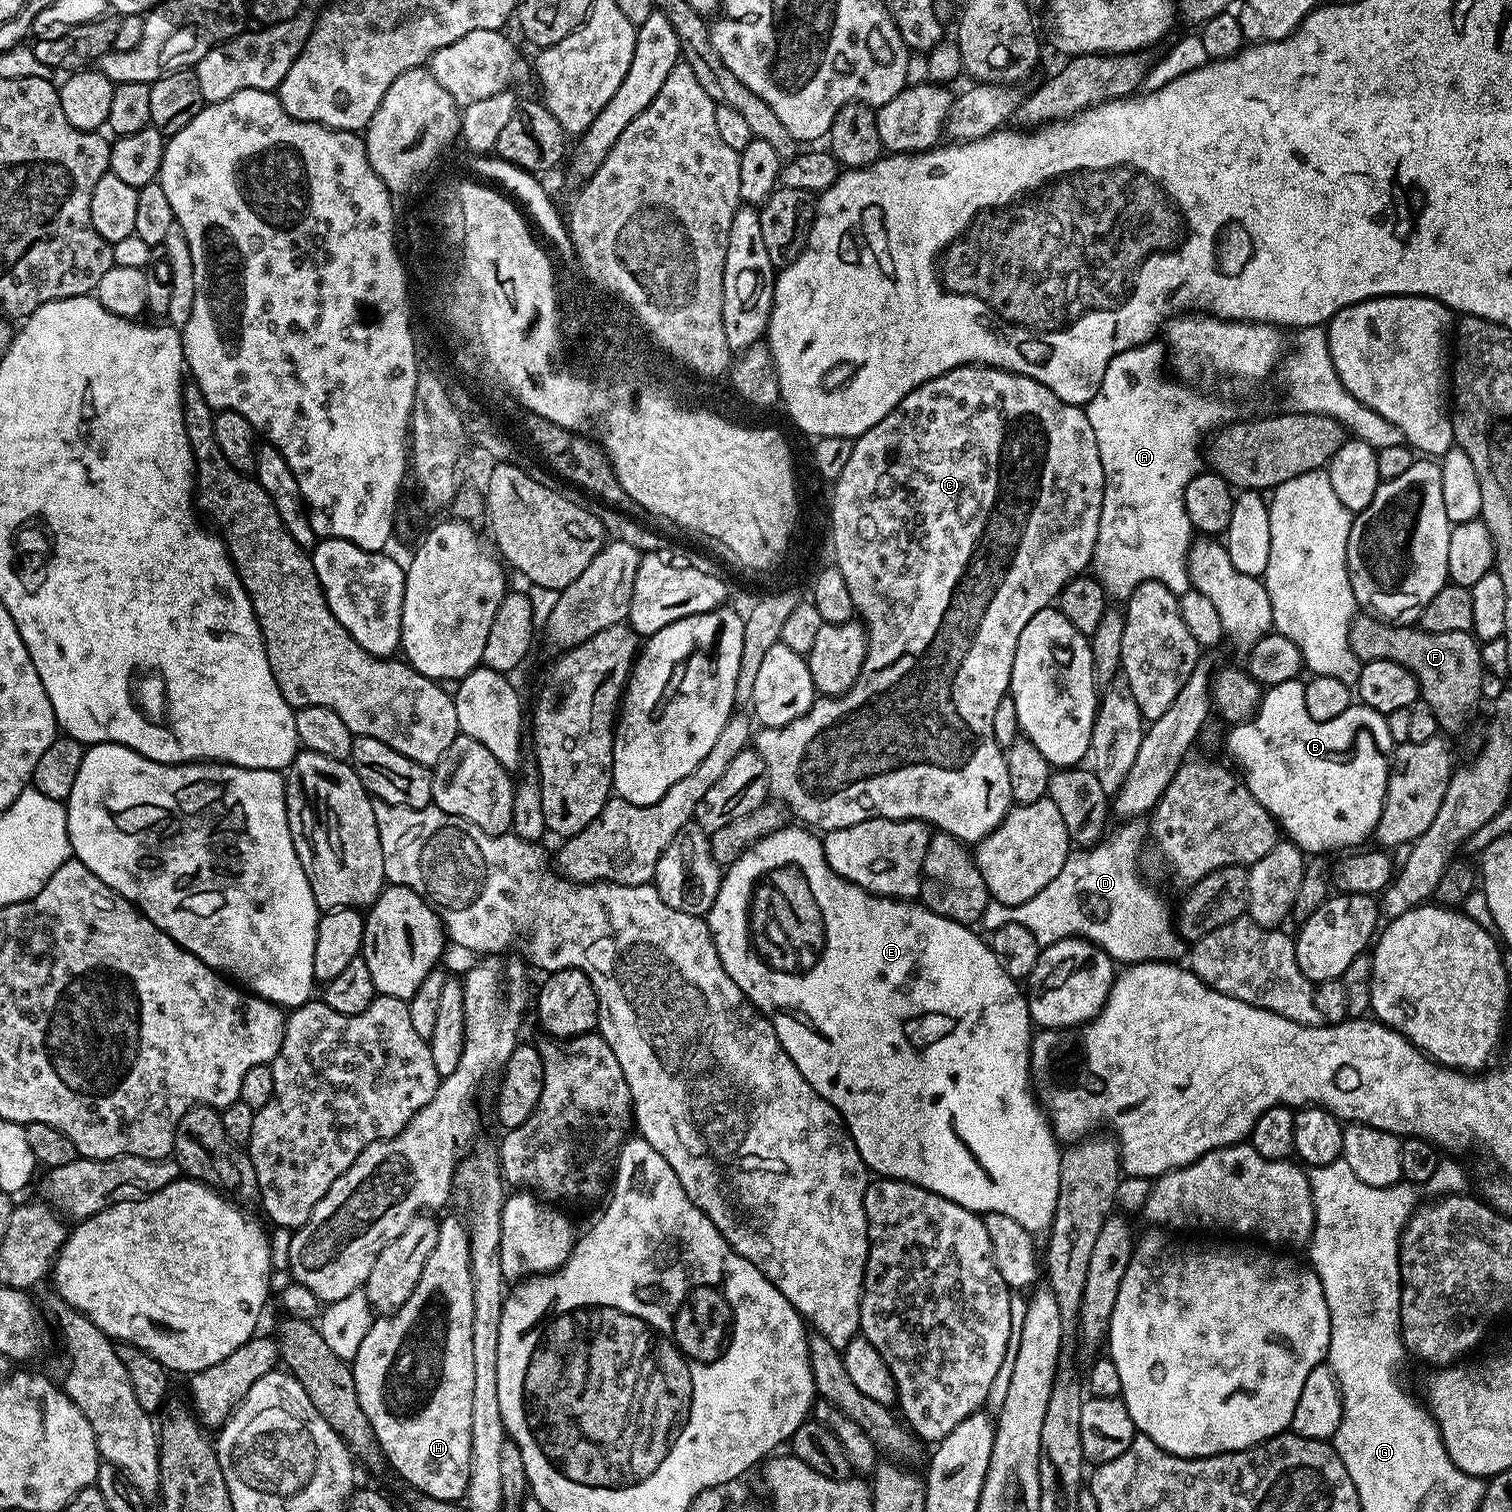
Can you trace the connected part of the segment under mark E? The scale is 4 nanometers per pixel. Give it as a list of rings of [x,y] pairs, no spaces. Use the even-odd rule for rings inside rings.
[[[785,826],[779,828],[776,832],[769,832],[767,836],[760,837],[756,843],[750,845],[741,854],[738,862],[727,865],[726,871],[723,873],[720,889],[718,890],[718,898],[714,898],[714,906],[709,910],[706,919],[708,921],[708,929],[712,935],[712,941],[718,950],[718,958],[722,962],[726,974],[730,978],[734,978],[734,982],[744,991],[748,1001],[774,1026],[778,1042],[786,1050],[786,1054],[790,1054],[794,1066],[798,1066],[798,1070],[804,1075],[806,1082],[810,1082],[810,1086],[815,1088],[826,1102],[830,1102],[830,1106],[834,1106],[839,1110],[840,1115],[844,1117],[845,1124],[848,1125],[848,1133],[852,1135],[854,1142],[858,1146],[858,1154],[862,1154],[864,1163],[868,1165],[873,1173],[889,1180],[905,1180],[911,1184],[917,1184],[977,1214],[990,1212],[1006,1214],[1006,1218],[1014,1218],[1014,1222],[1018,1222],[1018,1226],[1022,1226],[1027,1232],[1033,1234],[1039,1234],[1039,1232],[1041,1234],[1047,1233],[1051,1229],[1054,1210],[1058,1202],[1061,1149],[1058,1147],[1058,1141],[1055,1132],[1052,1131],[1052,1125],[1049,1124],[1043,1107],[1038,1103],[1035,1091],[1030,1090],[1028,1055],[1032,1052],[1034,1025],[1032,1016],[1028,1012],[1028,1001],[1021,985],[1013,980],[1010,974],[1006,974],[1006,970],[1002,970],[1002,962],[998,962],[998,958],[992,953],[991,947],[986,943],[985,937],[983,940],[982,937],[975,936],[972,933],[973,929],[969,925],[959,924],[950,918],[942,918],[942,914],[934,914],[934,910],[930,910],[926,905],[919,902],[894,900],[891,896],[875,896],[865,888],[860,888],[857,884],[851,884],[848,880],[842,879],[826,862],[823,839],[815,831],[809,830],[807,827],[795,827]]]

